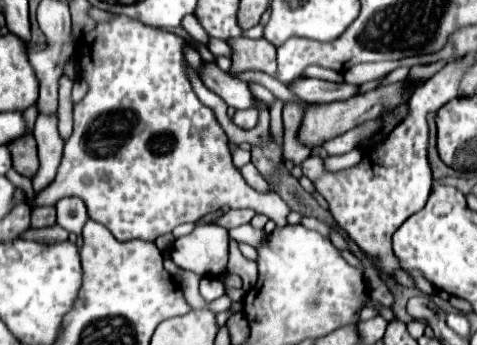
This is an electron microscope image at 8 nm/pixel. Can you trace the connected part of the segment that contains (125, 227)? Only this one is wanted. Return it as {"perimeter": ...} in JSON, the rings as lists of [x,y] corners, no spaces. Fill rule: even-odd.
{"perimeter":[[[116,16],[114,20],[106,22],[106,24],[98,24],[92,32],[84,34],[82,42],[78,44],[78,58],[80,58],[80,64],[82,64],[82,78],[88,82],[90,90],[88,94],[78,102],[74,104],[74,132],[72,136],[66,140],[66,146],[64,146],[64,158],[62,158],[62,164],[58,168],[58,174],[54,178],[54,182],[50,186],[46,186],[42,192],[38,192],[32,200],[32,206],[54,206],[60,198],[66,198],[66,196],[80,196],[88,208],[88,214],[92,220],[104,224],[120,242],[126,242],[126,240],[134,240],[134,238],[140,238],[140,240],[148,240],[148,242],[154,242],[158,236],[162,234],[168,234],[172,232],[178,224],[184,224],[184,222],[198,222],[202,216],[206,216],[208,212],[216,212],[220,208],[250,208],[258,214],[266,214],[270,220],[276,222],[278,228],[284,228],[288,226],[288,220],[286,216],[290,214],[290,208],[288,204],[276,194],[276,192],[268,192],[268,194],[260,194],[256,192],[254,188],[250,188],[246,184],[246,180],[242,178],[242,174],[236,170],[236,166],[232,164],[232,154],[228,150],[228,138],[224,134],[224,130],[220,128],[220,124],[216,122],[214,118],[214,112],[210,108],[206,108],[198,96],[194,94],[188,78],[186,78],[186,58],[184,58],[184,40],[176,34],[170,34],[170,32],[164,32],[164,30],[156,30],[152,26],[146,26],[138,20],[132,20],[128,16]]]}

